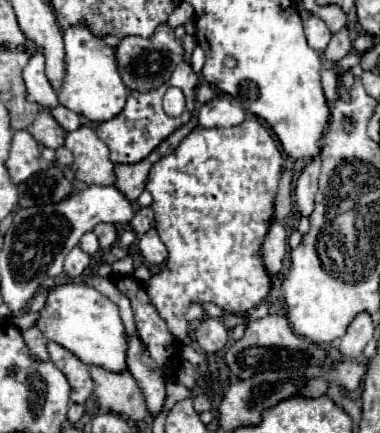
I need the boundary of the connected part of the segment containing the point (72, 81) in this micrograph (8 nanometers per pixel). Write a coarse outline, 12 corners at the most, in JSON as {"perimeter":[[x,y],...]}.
{"perimeter":[[87,25],[63,31],[59,103],[89,121],[127,101],[115,49]]}

